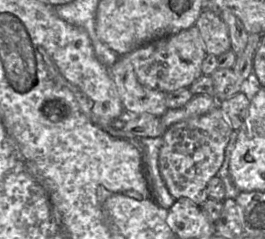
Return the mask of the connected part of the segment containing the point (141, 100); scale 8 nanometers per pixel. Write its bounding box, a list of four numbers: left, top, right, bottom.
[108,57,168,117]

